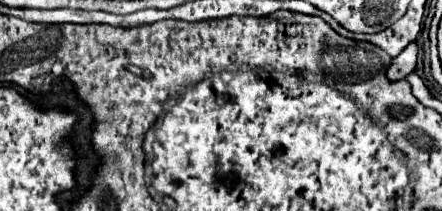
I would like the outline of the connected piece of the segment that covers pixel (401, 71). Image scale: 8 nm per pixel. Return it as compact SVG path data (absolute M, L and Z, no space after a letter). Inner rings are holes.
M410 43L398 57L394 57L390 69L388 69L388 79L398 81L410 75L416 69L416 59L418 59L418 49L416 43Z

